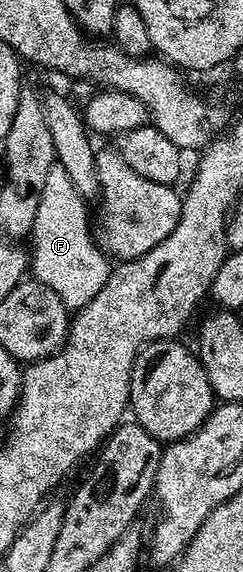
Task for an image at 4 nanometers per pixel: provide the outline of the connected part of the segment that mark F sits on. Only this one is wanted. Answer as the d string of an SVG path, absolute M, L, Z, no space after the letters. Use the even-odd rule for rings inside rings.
M54 163L53 169L47 174L47 182L43 186L43 198L39 198L39 210L35 210L35 222L31 233L31 241L33 240L33 256L31 252L31 276L32 279L38 280L43 286L47 286L51 290L55 290L55 294L59 294L59 298L65 304L66 309L76 310L83 307L103 288L111 271L111 260L108 255L99 247L94 235L91 233L91 224L89 228L89 212L85 209L87 204L86 197L79 194L79 190L75 190L75 182L71 182L71 178L67 178L67 174L63 170L63 166Z

